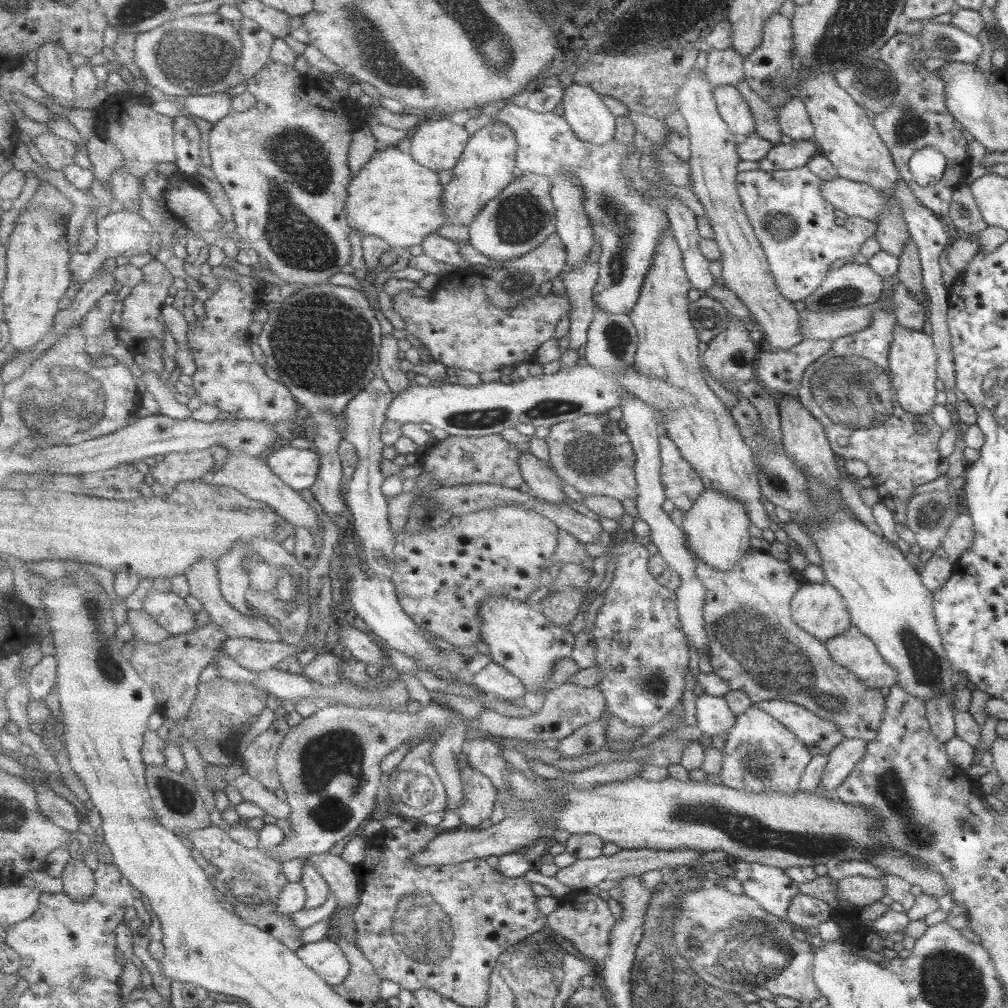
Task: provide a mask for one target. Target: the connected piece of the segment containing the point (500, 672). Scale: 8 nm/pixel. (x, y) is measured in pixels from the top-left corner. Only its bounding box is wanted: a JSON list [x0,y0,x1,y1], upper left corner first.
[472,660,527,700]

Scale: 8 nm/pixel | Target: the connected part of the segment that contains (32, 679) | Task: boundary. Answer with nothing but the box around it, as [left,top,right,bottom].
[28,655,58,698]

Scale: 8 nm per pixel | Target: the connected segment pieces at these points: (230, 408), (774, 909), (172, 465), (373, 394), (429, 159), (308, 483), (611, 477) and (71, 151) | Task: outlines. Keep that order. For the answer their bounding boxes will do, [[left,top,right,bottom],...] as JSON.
[[188,278,304,425],[729,859,798,920],[150,450,215,491],[344,377,396,579],[406,119,472,172],[267,445,322,491],[545,412,637,504],[33,134,78,170]]

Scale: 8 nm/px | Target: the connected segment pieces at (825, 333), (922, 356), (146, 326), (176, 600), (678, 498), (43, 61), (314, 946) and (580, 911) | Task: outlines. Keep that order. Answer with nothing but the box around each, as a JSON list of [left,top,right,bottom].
[[799,297,894,341],[888,324,936,415],[115,259,173,356],[144,590,197,635],[660,434,703,514],[32,41,76,105],[297,938,350,986],[546,891,618,965]]

